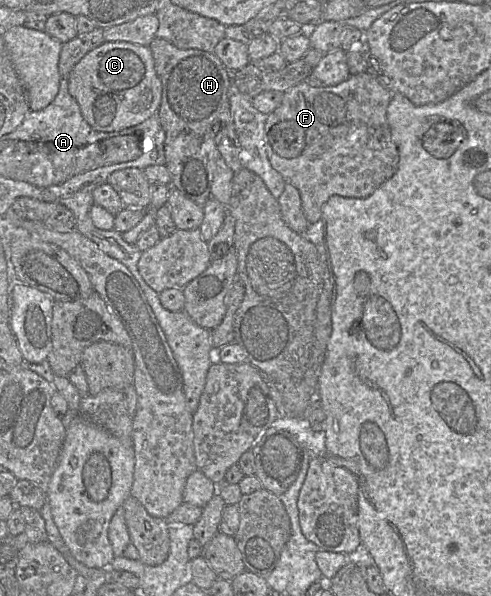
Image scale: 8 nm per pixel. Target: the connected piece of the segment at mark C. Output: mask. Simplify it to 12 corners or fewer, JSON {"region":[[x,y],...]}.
{"region":[[104,42],[72,69],[85,121],[119,131],[157,114],[150,48]]}

